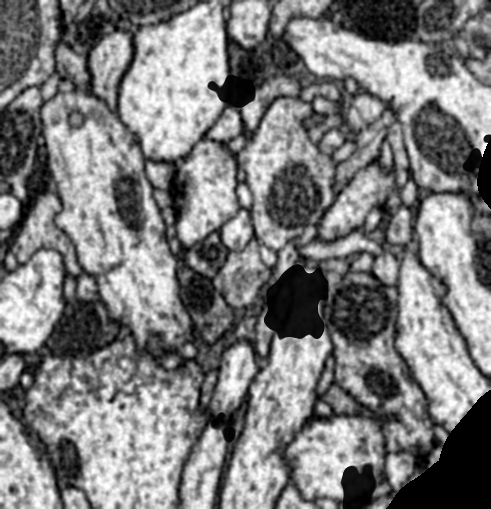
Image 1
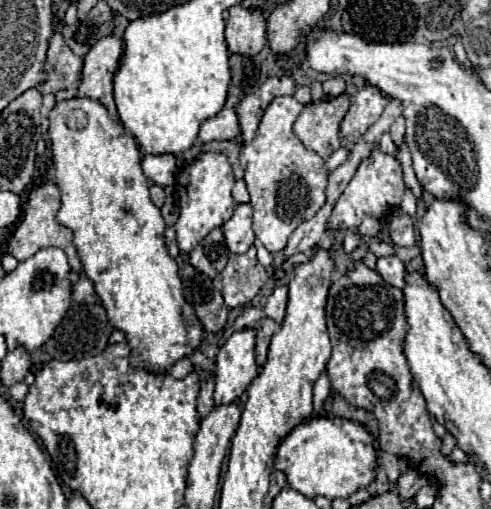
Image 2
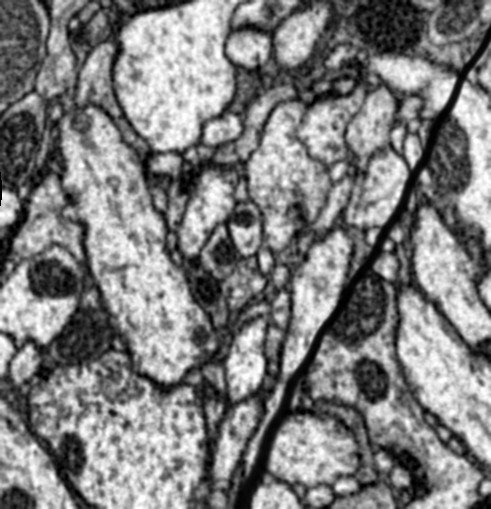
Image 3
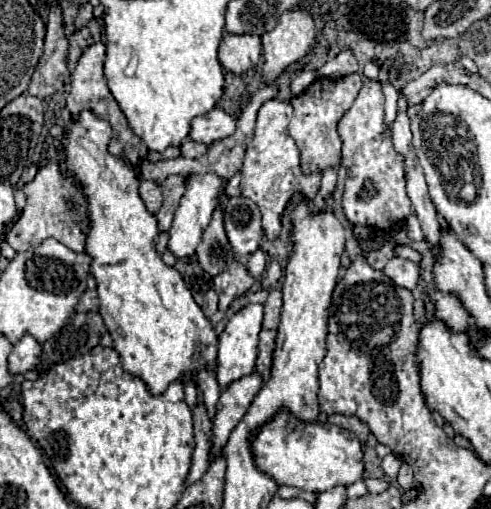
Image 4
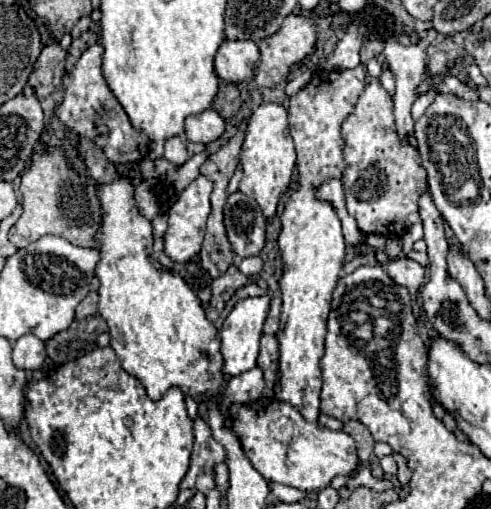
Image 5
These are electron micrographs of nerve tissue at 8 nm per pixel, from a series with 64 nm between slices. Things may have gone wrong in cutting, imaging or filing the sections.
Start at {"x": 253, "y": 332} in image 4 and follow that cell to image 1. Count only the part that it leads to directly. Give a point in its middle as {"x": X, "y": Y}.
{"x": 238, "y": 368}

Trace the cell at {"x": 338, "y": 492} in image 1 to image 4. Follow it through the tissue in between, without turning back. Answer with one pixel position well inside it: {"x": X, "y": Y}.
{"x": 314, "y": 456}

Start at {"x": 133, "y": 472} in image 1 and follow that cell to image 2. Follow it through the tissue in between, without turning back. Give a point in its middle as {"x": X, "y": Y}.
{"x": 122, "y": 437}

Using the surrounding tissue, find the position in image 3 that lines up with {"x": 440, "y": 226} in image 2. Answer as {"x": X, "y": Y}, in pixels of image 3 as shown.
{"x": 426, "y": 218}

